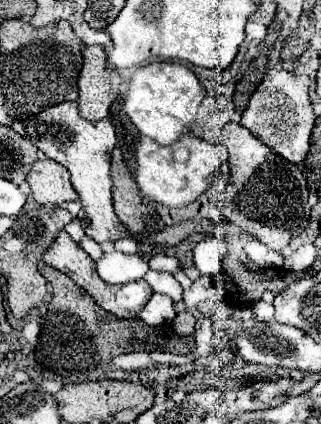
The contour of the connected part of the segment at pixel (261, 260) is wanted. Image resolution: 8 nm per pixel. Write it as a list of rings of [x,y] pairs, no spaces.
[[[257,241],[248,243],[245,248],[245,253],[259,268],[274,270],[274,268],[282,268],[284,260],[282,256],[270,249],[264,244]]]

